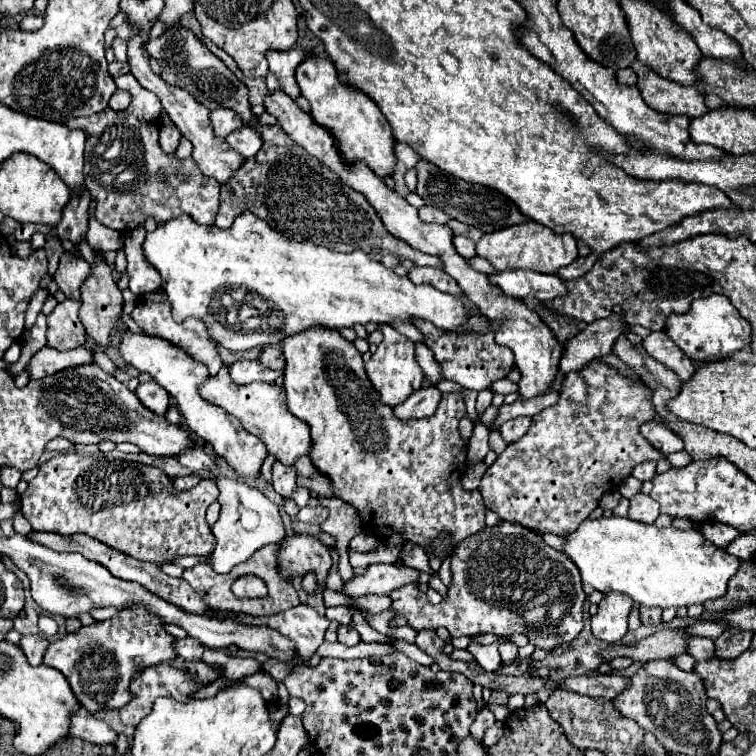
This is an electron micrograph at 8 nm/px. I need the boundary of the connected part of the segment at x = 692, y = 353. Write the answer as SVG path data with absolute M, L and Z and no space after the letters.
M707 296L693 300L691 310L687 314L671 314L665 326L669 338L693 360L721 360L731 356L735 350L749 346L751 342L751 326L745 318L739 316L737 308L727 300L727 296Z

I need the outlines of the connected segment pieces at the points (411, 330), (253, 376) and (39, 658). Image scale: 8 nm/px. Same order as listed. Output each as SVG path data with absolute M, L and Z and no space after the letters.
M393 322L392 327L413 342L424 342L423 335L410 322Z
M239 360L231 366L231 378L237 384L251 384L251 382L275 382L281 376L281 372L275 372L271 368L263 368L263 364L257 364L257 360Z
M23 636L19 646L23 648L29 664L39 666L39 664L43 664L43 654L45 654L49 642L43 636Z

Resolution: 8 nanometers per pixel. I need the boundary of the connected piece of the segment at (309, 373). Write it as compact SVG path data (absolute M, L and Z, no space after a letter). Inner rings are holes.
M313 328L313 330L307 330L307 332L299 332L295 336L289 336L283 340L283 354L285 354L285 360L287 360L287 368L285 368L285 392L287 392L287 402L289 402L289 410L303 422L309 424L311 428L311 440L313 440L313 446L311 446L311 452L309 452L309 458L311 462L315 464L317 470L321 470L333 484L333 496L335 498L341 498L343 502L351 504L357 514L359 514L359 520L363 524L363 530L381 538L381 540L389 540L393 534L399 534L405 542L411 542L411 544L417 544L425 550L425 554L431 554L431 556L437 556L439 560L445 560L453 554L455 550L455 544L463 542L467 536L473 536L475 532L483 530L485 528L485 506L483 506L483 498L479 494L479 490L475 489L471 492L463 490L461 486L461 476L463 472L467 470L467 442L461 438L459 434L459 420L465 416L465 402L463 402L463 396L459 392L455 394L443 394L443 400L437 408L437 414L429 416L429 418L421 418L421 420L399 420L395 414L393 414L393 408L383 404L379 400L379 394L375 392L371 380L367 378L365 374L365 368L363 368L363 358L361 354L357 352L357 348L343 340L341 334L337 330L327 330L327 328ZM441 534L449 534L449 544L445 544L439 536Z

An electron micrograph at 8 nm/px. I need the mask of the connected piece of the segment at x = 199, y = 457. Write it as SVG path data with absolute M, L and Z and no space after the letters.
M199 446L197 448L189 448L185 450L181 456L177 456L177 460L189 468L189 470L197 470L197 468L207 468L209 470L209 478L215 480L217 488L219 488L219 504L221 504L221 516L219 520L213 524L213 536L217 540L217 548L209 558L198 558L196 556L175 557L171 563L183 566L183 568L192 568L198 562L207 562L211 564L211 568L219 574L227 574L231 572L231 568L249 560L253 556L255 550L263 548L265 544L277 544L285 538L285 528L283 528L283 520L279 516L277 506L257 488L241 482L241 480L229 480L225 476L219 474L215 458L207 456Z

